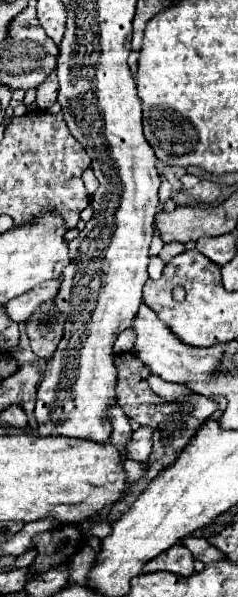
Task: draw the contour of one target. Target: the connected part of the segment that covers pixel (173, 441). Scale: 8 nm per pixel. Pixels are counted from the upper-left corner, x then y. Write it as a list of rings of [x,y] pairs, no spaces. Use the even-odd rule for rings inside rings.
[[[131,352],[117,354],[115,356],[115,368],[119,372],[119,378],[117,378],[119,400],[117,400],[117,404],[123,408],[123,412],[131,420],[135,420],[141,426],[151,426],[153,428],[153,450],[151,450],[151,456],[143,462],[147,466],[147,472],[129,488],[129,492],[123,496],[123,500],[119,500],[115,506],[111,506],[111,512],[109,512],[109,516],[105,516],[103,522],[97,522],[95,526],[91,526],[89,534],[97,536],[97,538],[105,538],[109,534],[107,526],[113,524],[123,514],[125,508],[131,508],[133,500],[139,496],[139,492],[143,492],[143,488],[153,480],[153,476],[157,476],[157,472],[161,472],[165,466],[175,462],[175,458],[191,442],[191,438],[201,428],[201,424],[207,418],[211,418],[217,412],[217,408],[219,408],[215,400],[211,400],[207,396],[199,396],[199,394],[191,394],[191,400],[183,398],[183,400],[175,400],[175,402],[165,402],[147,384],[147,376],[151,374],[151,370]]]

